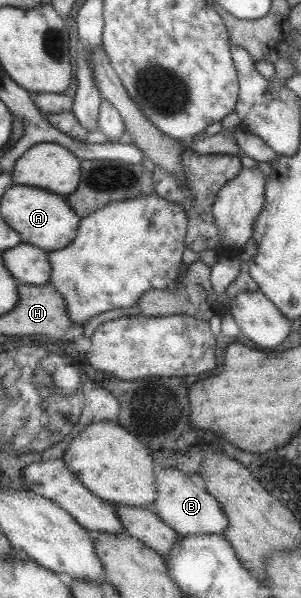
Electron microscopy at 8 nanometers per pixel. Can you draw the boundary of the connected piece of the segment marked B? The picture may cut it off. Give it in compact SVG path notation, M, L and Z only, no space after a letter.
M166 465L155 474L155 484L157 494L153 511L181 537L195 534L220 535L227 529L227 516L215 498L205 490L204 481L198 476L187 475Z

